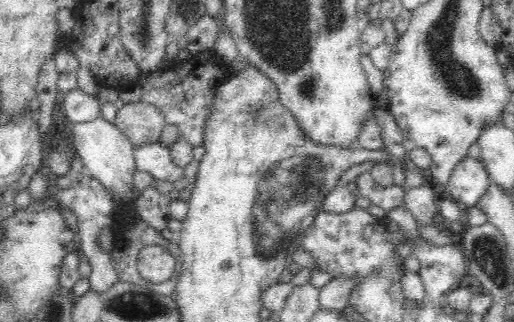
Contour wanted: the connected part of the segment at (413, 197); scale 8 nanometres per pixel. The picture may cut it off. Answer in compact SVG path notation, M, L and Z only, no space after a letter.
M433 186L406 189L405 207L420 225L434 225L434 215L438 211L436 196L439 192Z

